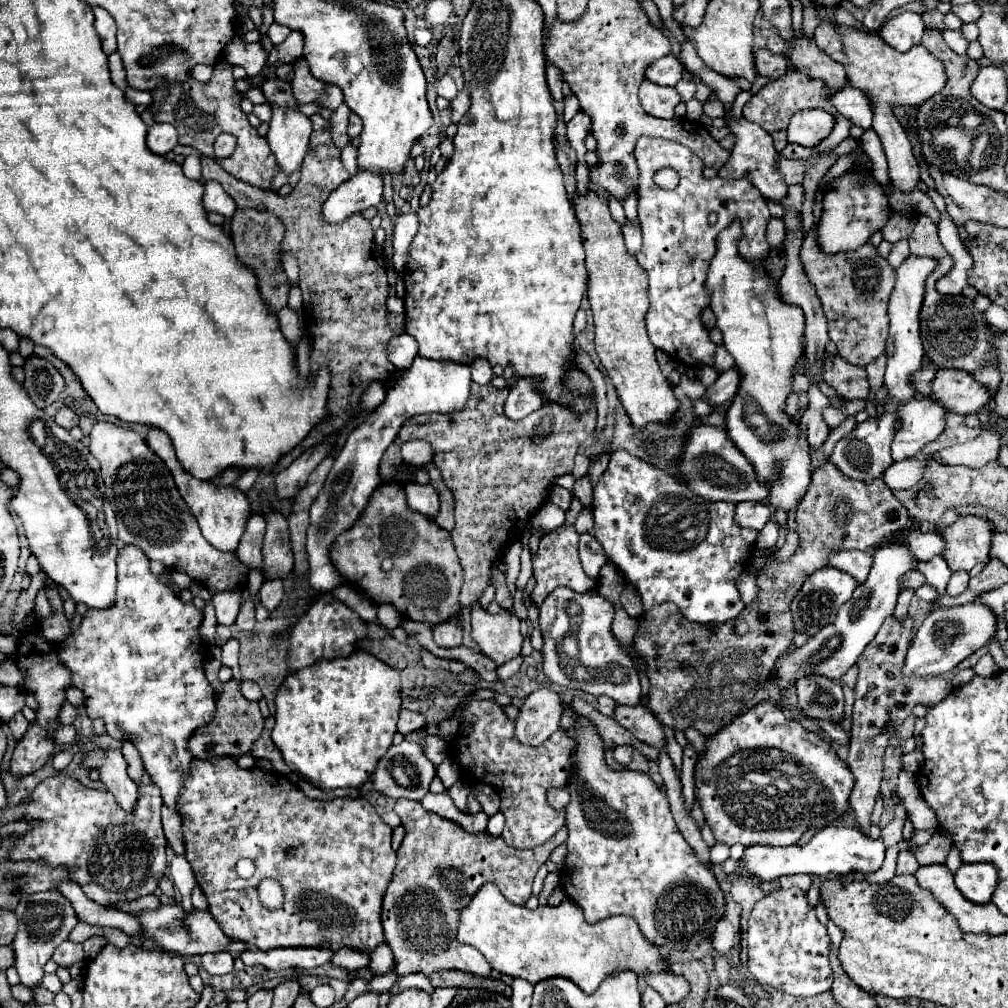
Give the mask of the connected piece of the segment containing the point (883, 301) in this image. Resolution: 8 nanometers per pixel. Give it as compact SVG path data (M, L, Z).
M815 222L803 240L801 258L829 320L829 338L835 342L837 354L845 358L845 362L853 366L867 366L885 352L889 330L887 302L895 286L895 270L883 256L877 256L877 250L871 242L859 246L857 252L841 254L825 254L819 248L821 244Z

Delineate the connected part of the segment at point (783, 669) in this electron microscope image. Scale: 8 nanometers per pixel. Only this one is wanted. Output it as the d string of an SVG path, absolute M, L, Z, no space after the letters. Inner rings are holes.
M883 542L879 548L875 548L873 566L869 570L865 584L857 586L857 592L853 594L853 598L849 598L849 602L845 602L845 606L841 606L833 624L825 626L821 632L811 636L805 646L795 648L793 654L785 656L783 662L777 664L775 676L781 682L775 682L775 688L783 690L791 678L795 682L797 676L801 678L805 674L823 674L827 678L841 678L857 662L865 646L875 638L883 620L893 614L901 592L899 580L903 574L917 568L917 564L919 564L917 558L913 558L911 550L907 546L901 546L901 542Z

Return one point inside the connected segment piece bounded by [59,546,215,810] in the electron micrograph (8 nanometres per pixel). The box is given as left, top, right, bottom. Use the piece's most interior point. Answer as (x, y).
(140, 663)

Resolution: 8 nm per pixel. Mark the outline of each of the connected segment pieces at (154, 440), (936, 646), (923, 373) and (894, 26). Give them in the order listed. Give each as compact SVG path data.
M149 428L147 444L149 444L149 448L167 464L167 468L171 470L171 474L173 474L173 478L175 478L175 484L177 484L177 488L179 488L179 494L181 494L181 498L187 502L187 506L191 508L193 516L197 518L199 528L201 528L205 540L207 540L211 546L215 546L217 550L223 550L223 552L237 550L237 544L239 544L239 540L241 540L241 534L245 532L247 516L249 516L249 512L251 512L247 494L241 492L241 490L235 488L235 486L219 486L215 480L199 480L199 478L189 476L189 472L177 462L173 444L171 444L169 436L167 436L163 430Z
M963 604L953 606L949 610L931 612L923 624L919 626L909 652L905 656L903 674L905 678L925 678L925 676L941 676L951 672L961 660L971 656L975 650L987 644L987 640L995 634L995 618L987 606L981 604Z
M921 368L921 370L915 374L913 386L915 386L915 390L917 390L919 394L923 394L923 396L929 396L929 394L931 394L931 380L933 380L933 376L935 376L935 370L937 370L937 368Z
M901 12L887 20L879 36L895 50L907 52L911 46L917 46L921 42L921 36L925 32L925 24L917 12Z

